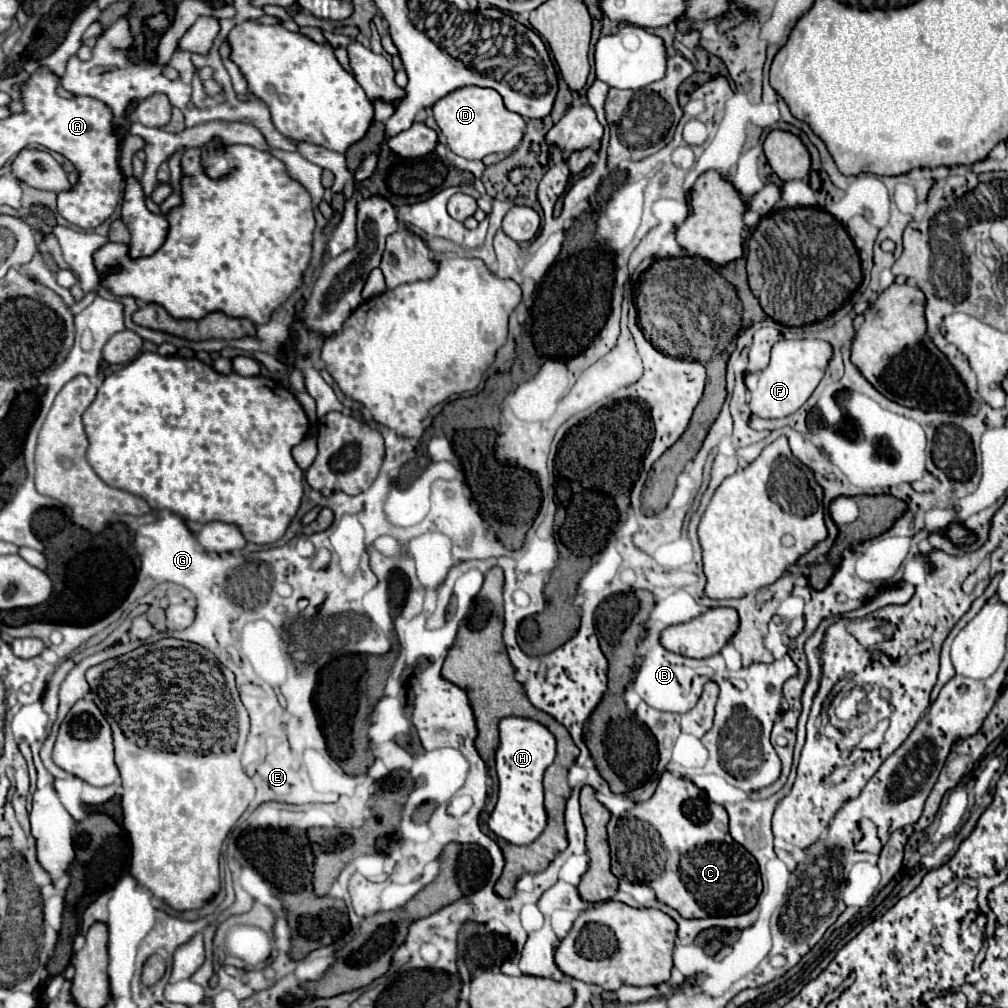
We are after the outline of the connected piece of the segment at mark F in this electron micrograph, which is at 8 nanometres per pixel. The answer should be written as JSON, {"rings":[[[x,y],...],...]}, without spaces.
{"rings":[[[821,339],[777,341],[771,349],[771,361],[767,369],[759,375],[757,389],[751,393],[749,401],[751,413],[763,419],[779,419],[795,413],[815,391],[829,359],[831,359],[831,345]]]}

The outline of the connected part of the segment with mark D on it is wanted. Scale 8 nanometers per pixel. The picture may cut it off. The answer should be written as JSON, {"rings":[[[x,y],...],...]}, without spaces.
{"rings":[[[465,87],[449,93],[449,97],[443,97],[435,103],[433,115],[437,121],[437,127],[447,139],[447,147],[465,159],[483,159],[485,155],[499,153],[499,155],[511,155],[517,145],[523,139],[525,131],[525,119],[517,113],[511,113],[505,109],[501,95],[493,89],[481,89],[481,87]]]}

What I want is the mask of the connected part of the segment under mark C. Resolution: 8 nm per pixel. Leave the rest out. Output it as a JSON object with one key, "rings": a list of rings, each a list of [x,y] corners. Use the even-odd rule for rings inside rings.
{"rings":[[[663,773],[653,797],[645,803],[637,803],[631,811],[617,817],[611,816],[607,823],[609,847],[611,847],[611,871],[627,881],[649,885],[657,899],[673,907],[681,917],[729,917],[741,915],[755,907],[757,897],[763,891],[759,865],[755,857],[737,845],[727,829],[727,813],[721,805],[711,803],[699,787],[691,781]]]}

